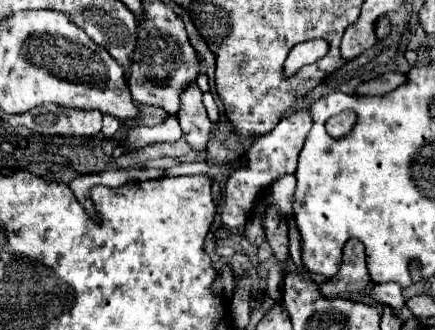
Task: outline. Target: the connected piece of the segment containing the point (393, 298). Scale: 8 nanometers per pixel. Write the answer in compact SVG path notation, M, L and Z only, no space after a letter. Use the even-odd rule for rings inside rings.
M374 284L368 288L370 292L364 292L366 296L370 296L372 300L376 300L378 304L386 304L394 310L402 308L404 306L404 298L400 294L400 286L398 284Z

